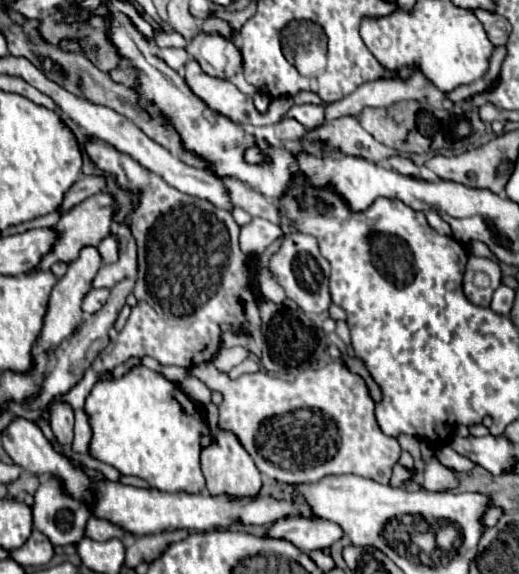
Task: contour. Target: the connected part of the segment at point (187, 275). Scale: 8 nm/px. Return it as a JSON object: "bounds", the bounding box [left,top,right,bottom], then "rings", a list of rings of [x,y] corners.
{"bounds":[58,137,262,411],"rings":[[[90,137],[84,149],[90,161],[102,173],[112,175],[120,189],[138,195],[138,205],[126,219],[138,243],[138,279],[134,285],[138,305],[132,307],[118,337],[112,339],[94,359],[94,369],[86,369],[84,377],[58,397],[58,401],[70,403],[74,411],[82,409],[90,387],[98,381],[98,375],[106,377],[116,365],[130,357],[140,359],[148,355],[160,365],[192,369],[210,361],[218,353],[222,337],[220,323],[232,323],[236,331],[250,333],[252,337],[256,337],[262,327],[258,293],[252,287],[252,259],[240,249],[240,227],[232,213],[214,207],[210,201],[180,193],[130,155],[120,153],[96,137]]]}

